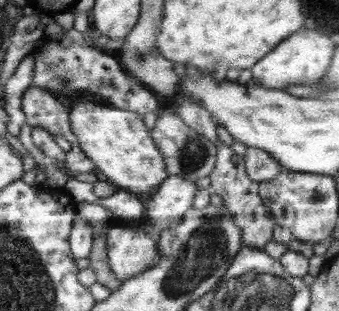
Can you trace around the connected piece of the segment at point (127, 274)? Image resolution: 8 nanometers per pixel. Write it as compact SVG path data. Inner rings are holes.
M130 219L110 221L107 235L107 257L119 281L132 279L152 267L157 255L155 236L132 229Z

